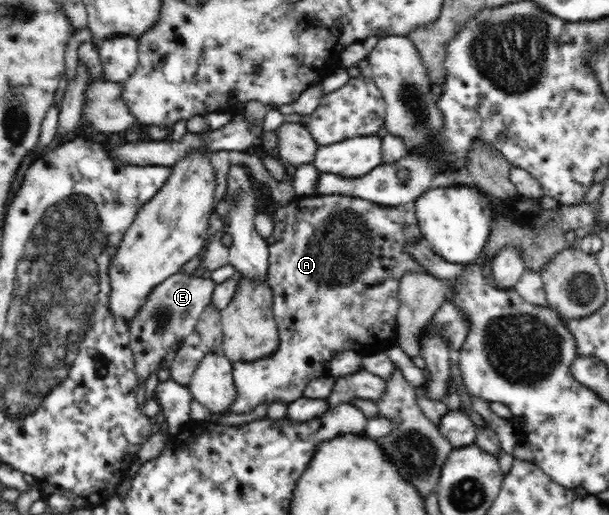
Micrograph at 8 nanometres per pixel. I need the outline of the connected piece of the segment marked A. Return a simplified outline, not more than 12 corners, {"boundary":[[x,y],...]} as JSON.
{"boundary":[[304,196],[276,215],[279,346],[233,362],[224,414],[303,396],[396,339],[424,274],[413,204]]}

